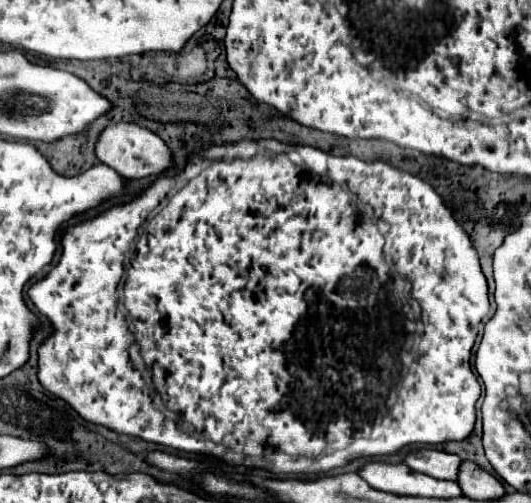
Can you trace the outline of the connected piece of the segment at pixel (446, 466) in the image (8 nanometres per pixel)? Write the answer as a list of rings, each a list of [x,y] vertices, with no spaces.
[[[418,449],[418,451],[414,451],[406,457],[406,463],[410,465],[410,469],[426,473],[434,479],[456,481],[462,459],[458,455],[452,455],[452,453],[446,453],[446,451]]]

